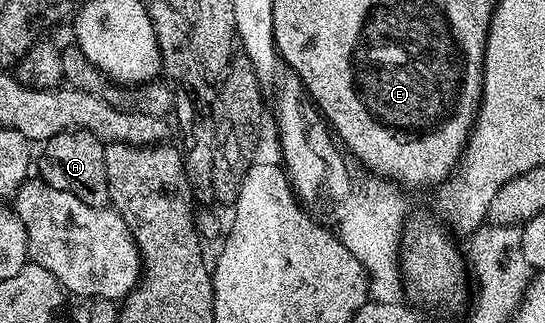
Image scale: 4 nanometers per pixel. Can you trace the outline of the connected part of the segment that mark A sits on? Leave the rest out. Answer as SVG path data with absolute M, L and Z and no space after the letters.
M77 128L71 132L61 132L56 134L50 140L41 145L42 157L37 157L36 168L39 168L40 179L48 186L56 190L64 190L68 194L76 194L80 202L88 202L88 206L105 208L109 205L110 195L108 194L108 166L104 166L104 154L106 153L106 144L97 140L92 134Z

